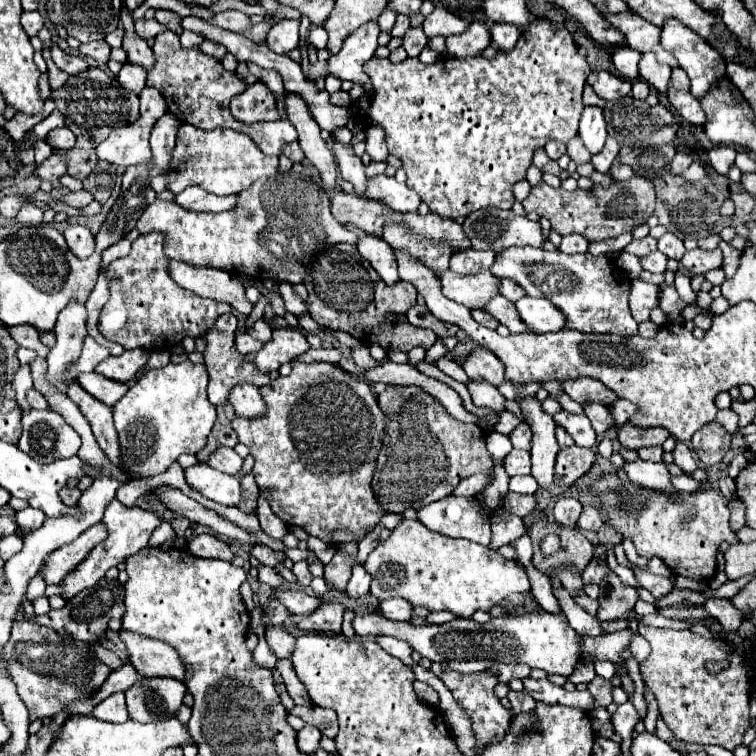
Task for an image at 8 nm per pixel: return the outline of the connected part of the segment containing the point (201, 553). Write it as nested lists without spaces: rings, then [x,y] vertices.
[[[200,534],[190,544],[188,550],[198,558],[220,558],[220,560],[232,560],[234,552],[230,550],[230,544],[218,540],[212,534]]]

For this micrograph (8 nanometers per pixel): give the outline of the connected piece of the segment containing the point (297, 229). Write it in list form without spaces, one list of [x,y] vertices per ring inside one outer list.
[[[282,172],[256,180],[240,194],[240,204],[222,214],[188,212],[182,206],[176,206],[176,202],[154,200],[138,218],[136,228],[140,234],[150,230],[164,232],[166,252],[174,260],[232,274],[246,274],[256,280],[270,278],[292,284],[304,282],[306,266],[316,252],[332,244],[356,244],[358,240],[354,232],[334,220],[330,198],[318,184]]]

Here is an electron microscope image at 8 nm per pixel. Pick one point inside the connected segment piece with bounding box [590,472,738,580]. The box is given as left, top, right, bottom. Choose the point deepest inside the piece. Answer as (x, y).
(696, 524)

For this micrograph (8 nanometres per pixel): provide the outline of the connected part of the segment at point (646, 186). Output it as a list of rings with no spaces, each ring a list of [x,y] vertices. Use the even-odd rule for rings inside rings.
[[[632,176],[626,182],[612,182],[608,188],[594,184],[590,190],[572,190],[566,192],[564,188],[552,188],[546,182],[532,186],[528,198],[522,202],[526,212],[538,212],[540,216],[548,218],[552,230],[564,234],[578,232],[586,236],[590,242],[600,242],[606,238],[616,238],[624,232],[632,232],[636,226],[644,224],[656,204],[654,184],[642,176]]]

